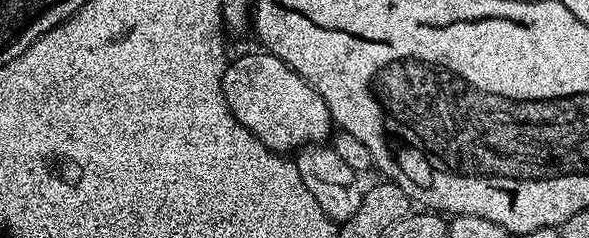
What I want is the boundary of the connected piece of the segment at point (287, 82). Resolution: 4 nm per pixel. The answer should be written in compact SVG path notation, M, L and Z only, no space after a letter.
M245 54L228 63L221 77L227 108L268 148L296 152L303 146L321 144L334 133L335 123L323 96L274 54Z

